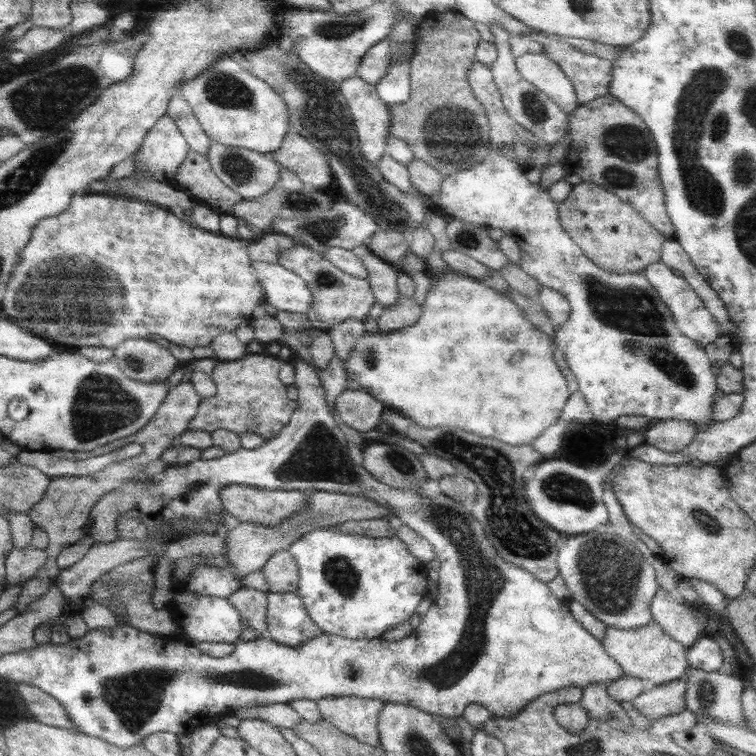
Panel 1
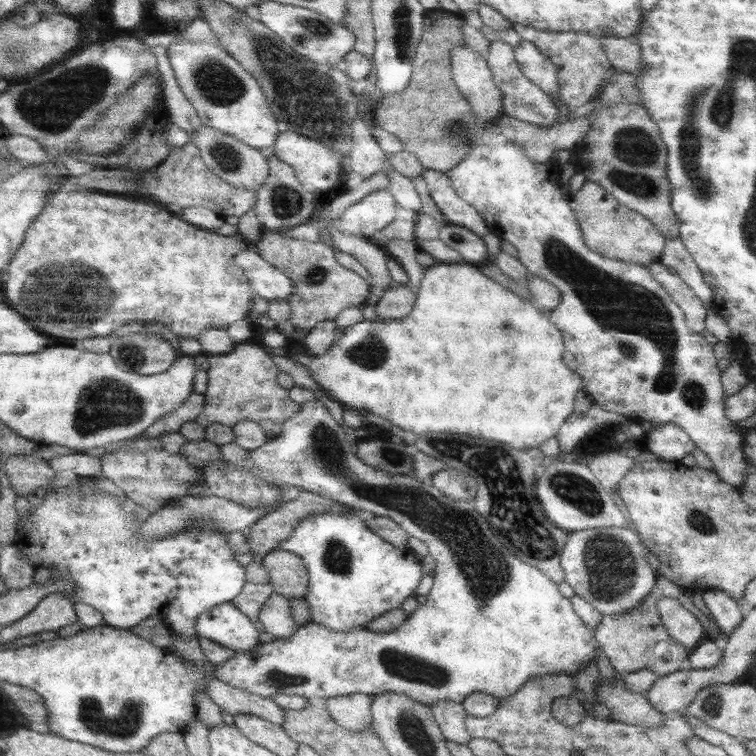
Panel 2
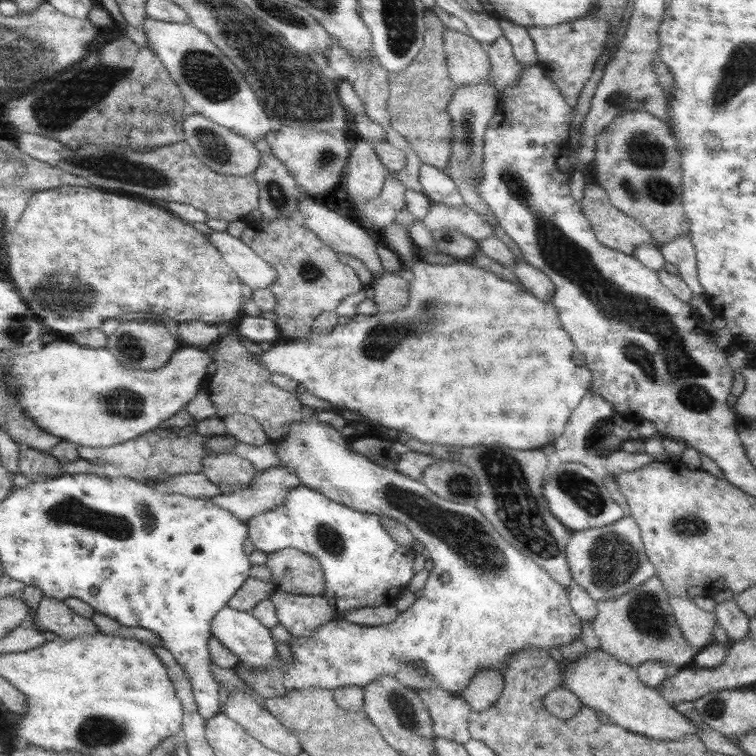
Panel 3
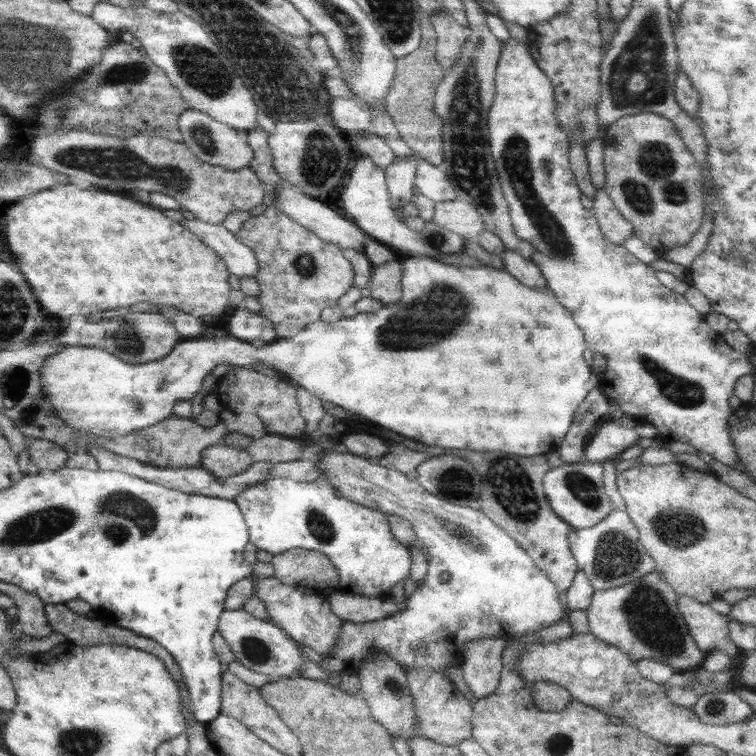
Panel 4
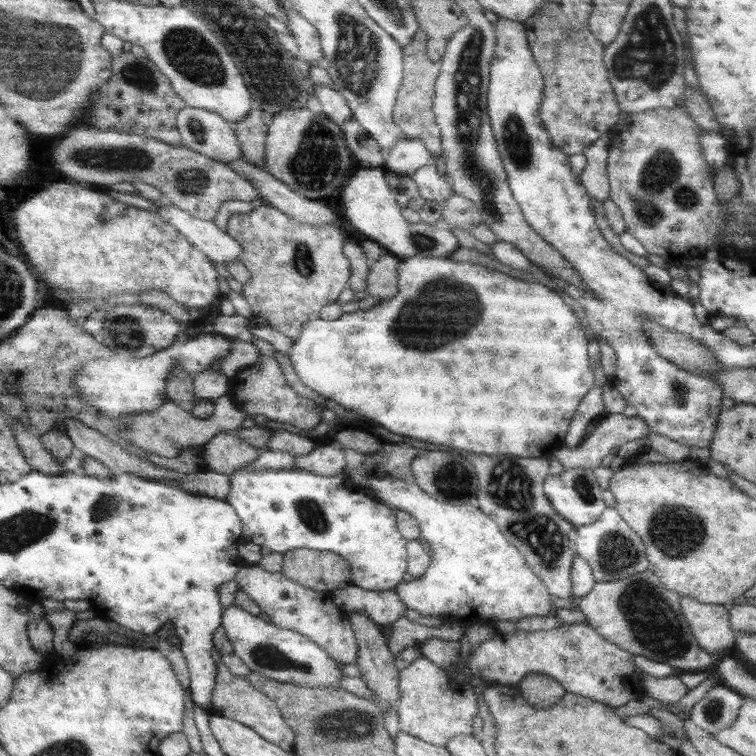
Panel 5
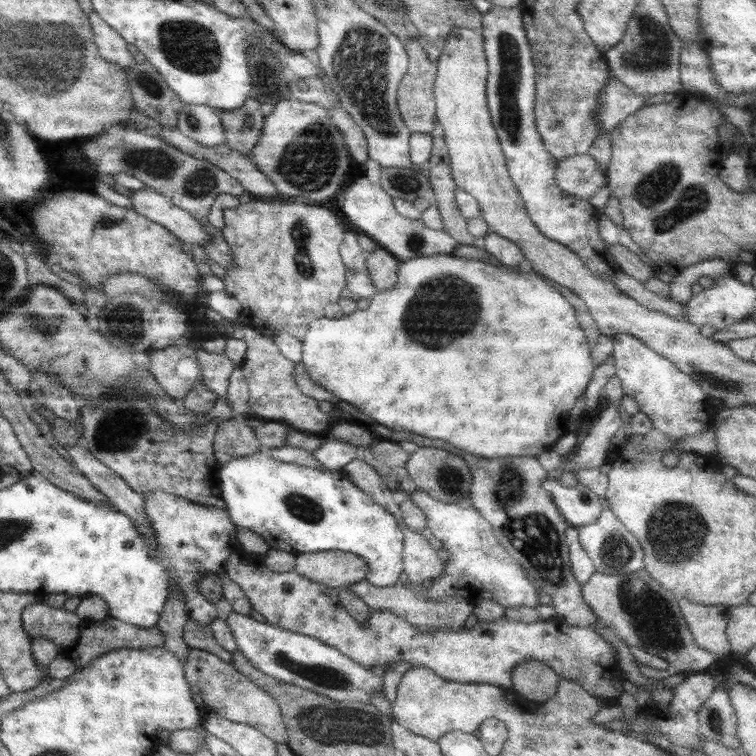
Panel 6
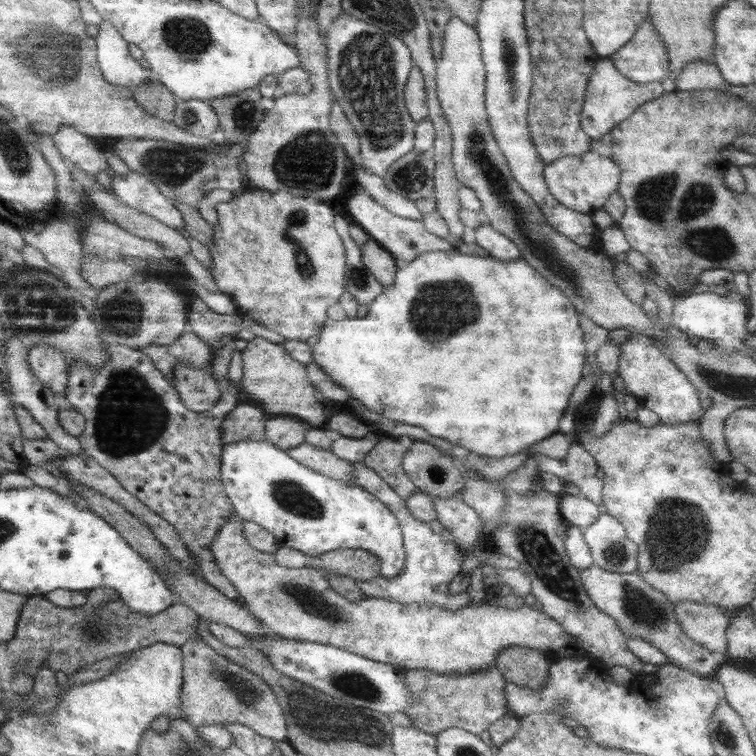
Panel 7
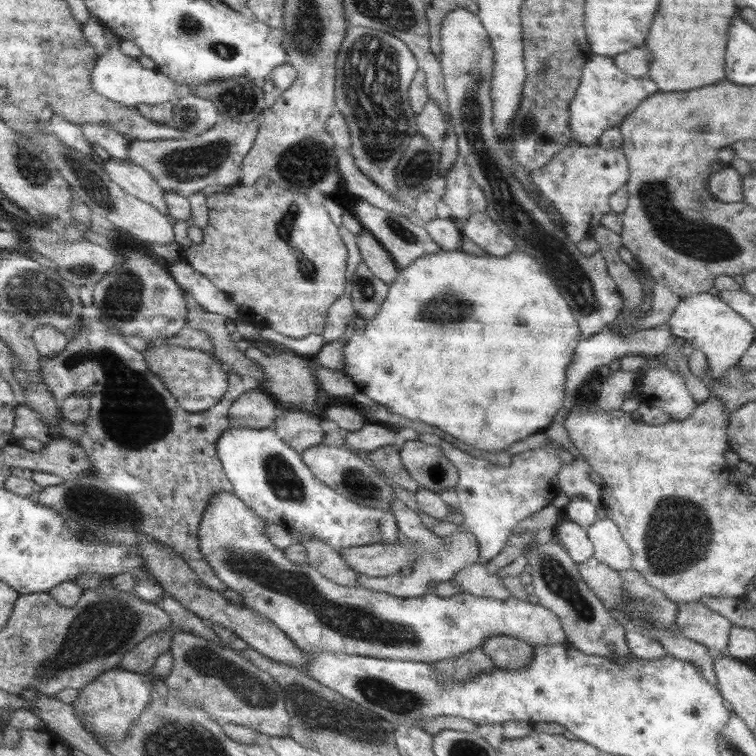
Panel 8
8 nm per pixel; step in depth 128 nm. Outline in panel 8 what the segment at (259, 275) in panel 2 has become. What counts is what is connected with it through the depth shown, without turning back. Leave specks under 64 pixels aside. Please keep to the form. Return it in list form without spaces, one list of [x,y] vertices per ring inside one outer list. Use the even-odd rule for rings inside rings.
[[[120,160],[104,161],[103,169],[107,176],[120,186],[124,193],[131,194],[141,201],[147,202],[150,206],[154,206],[160,214],[169,216],[168,206],[164,200],[164,190],[156,184],[152,176],[136,164],[132,162],[120,162]]]

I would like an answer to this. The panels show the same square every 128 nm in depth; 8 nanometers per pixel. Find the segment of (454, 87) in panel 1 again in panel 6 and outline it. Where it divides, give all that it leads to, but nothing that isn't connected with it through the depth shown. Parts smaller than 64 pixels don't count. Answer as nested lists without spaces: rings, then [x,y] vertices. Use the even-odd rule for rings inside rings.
[[[418,38],[403,42],[409,58],[409,65],[404,78],[397,90],[397,105],[403,121],[412,133],[431,133],[437,121],[435,111],[434,81],[437,77],[437,67],[428,58]]]

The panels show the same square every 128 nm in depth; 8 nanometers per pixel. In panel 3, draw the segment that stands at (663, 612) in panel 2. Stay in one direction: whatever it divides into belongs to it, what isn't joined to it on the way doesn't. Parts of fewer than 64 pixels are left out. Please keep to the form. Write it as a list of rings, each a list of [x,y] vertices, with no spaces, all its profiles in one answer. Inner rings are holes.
[[[670,595],[669,603],[680,631],[696,653],[714,642],[713,631],[717,623],[714,612],[704,611],[687,597]]]

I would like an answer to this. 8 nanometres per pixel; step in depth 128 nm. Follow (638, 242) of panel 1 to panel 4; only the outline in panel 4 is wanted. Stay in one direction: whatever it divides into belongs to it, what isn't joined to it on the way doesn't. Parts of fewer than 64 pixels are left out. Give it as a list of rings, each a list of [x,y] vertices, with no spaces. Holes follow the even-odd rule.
[[[604,188],[597,189],[595,195],[594,200],[590,201],[590,209],[594,213],[602,234],[610,242],[622,245],[628,237],[634,235],[632,223],[622,217]]]

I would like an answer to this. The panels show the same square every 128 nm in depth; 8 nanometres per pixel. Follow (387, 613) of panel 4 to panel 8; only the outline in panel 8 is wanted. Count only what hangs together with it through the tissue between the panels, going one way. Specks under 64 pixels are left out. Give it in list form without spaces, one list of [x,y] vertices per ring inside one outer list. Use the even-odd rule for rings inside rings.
[[[398,497],[391,498],[391,508],[396,519],[398,529],[407,536],[407,541],[412,543],[412,549],[420,554],[419,560],[414,563],[407,573],[395,573],[388,576],[366,576],[357,574],[358,584],[374,591],[383,591],[395,597],[419,597],[428,593],[436,580],[438,582],[450,581],[457,572],[474,564],[479,559],[480,547],[478,539],[471,532],[452,533],[450,536],[440,537],[427,528],[418,513],[410,508]]]

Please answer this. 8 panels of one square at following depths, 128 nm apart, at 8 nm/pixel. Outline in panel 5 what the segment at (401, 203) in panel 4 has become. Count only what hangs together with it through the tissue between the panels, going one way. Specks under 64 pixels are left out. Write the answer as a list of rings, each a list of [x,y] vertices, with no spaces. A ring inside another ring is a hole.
[[[403,137],[389,150],[383,168],[385,171],[410,178],[414,172],[424,166],[433,165],[434,162],[433,156],[428,154],[426,146],[420,140]]]

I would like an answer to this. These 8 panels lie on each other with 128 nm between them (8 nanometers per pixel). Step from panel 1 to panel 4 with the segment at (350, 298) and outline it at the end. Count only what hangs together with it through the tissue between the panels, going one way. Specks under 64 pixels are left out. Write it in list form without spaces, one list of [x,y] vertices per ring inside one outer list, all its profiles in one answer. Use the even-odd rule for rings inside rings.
[[[276,208],[251,216],[235,237],[254,251],[262,265],[255,278],[260,286],[259,314],[273,322],[278,338],[292,338],[306,325],[318,322],[323,308],[336,306],[338,299],[354,287],[354,271],[341,248],[294,223]]]

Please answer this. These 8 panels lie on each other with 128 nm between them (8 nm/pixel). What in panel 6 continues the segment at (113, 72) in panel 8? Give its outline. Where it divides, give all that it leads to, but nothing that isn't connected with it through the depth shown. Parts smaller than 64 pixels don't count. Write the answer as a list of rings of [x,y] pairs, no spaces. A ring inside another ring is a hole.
[[[96,11],[90,13],[89,21],[95,34],[97,49],[104,60],[117,64],[123,70],[135,64],[134,56],[128,51],[128,43]]]

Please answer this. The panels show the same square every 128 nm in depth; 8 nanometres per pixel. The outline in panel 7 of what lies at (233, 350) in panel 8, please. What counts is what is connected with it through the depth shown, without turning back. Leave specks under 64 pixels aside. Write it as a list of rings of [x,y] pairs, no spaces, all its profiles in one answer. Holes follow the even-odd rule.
[[[195,299],[187,313],[186,330],[192,331],[198,338],[201,338],[212,351],[220,350],[220,339],[231,333],[238,333],[240,330],[249,330],[257,336],[266,338],[274,343],[284,345],[286,338],[281,333],[268,330],[256,320],[242,315],[223,315],[211,310],[200,299]]]

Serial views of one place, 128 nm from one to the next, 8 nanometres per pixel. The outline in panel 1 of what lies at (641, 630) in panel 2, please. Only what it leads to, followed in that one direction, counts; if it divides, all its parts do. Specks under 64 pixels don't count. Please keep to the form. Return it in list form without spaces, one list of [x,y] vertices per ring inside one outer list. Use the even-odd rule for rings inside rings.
[[[656,622],[636,627],[634,630],[616,630],[607,626],[606,636],[600,642],[606,653],[618,663],[625,674],[642,680],[652,680],[658,686],[679,679],[689,666],[686,659],[687,648],[667,636]]]

